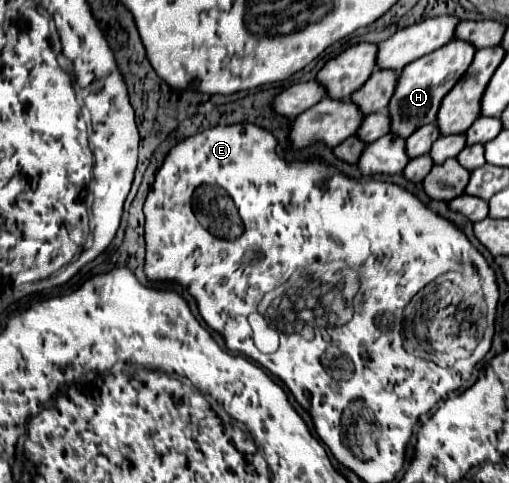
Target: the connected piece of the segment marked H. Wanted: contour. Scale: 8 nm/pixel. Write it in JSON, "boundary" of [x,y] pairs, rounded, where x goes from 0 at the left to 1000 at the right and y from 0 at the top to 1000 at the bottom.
{"boundary":[[[890,83],[870,99],[859,99],[855,108],[807,128],[796,137],[784,153],[780,186],[768,203],[764,215],[764,236],[768,236],[768,273],[784,277],[788,286],[804,286],[823,261],[847,257],[859,248],[859,228],[866,219],[866,207],[878,199],[878,190],[914,157],[921,145],[929,116],[933,116],[933,95],[910,83]]]}

